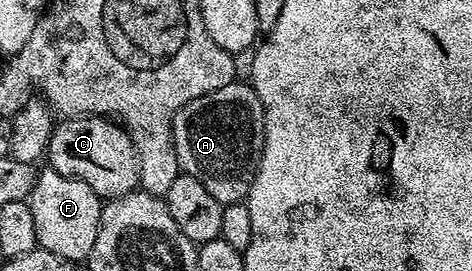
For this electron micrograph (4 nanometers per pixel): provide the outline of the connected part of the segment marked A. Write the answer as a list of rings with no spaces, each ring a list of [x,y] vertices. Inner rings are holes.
[[[236,81],[209,93],[205,97],[197,97],[197,101],[189,101],[175,114],[175,152],[179,158],[180,168],[184,172],[197,177],[209,193],[222,205],[228,203],[242,204],[247,198],[249,189],[255,180],[255,174],[263,152],[263,106],[261,97],[257,97],[255,88],[247,81]]]

